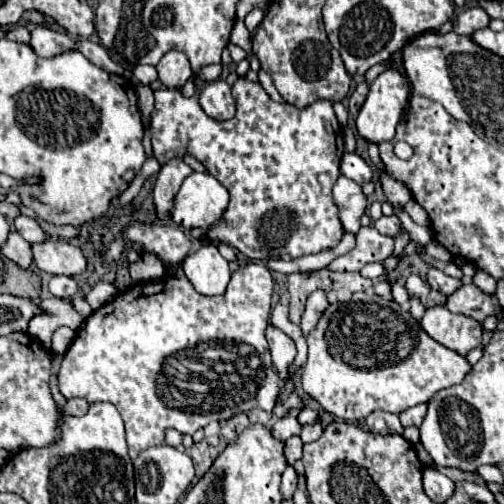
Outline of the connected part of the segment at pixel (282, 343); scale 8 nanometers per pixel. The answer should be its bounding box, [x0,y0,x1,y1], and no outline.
[267,326,295,382]

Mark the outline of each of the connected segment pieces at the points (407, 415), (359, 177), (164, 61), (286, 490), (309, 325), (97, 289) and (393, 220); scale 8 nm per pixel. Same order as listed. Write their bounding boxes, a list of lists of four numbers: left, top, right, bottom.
[[399,404,427,426],[341,154,371,186],[157,50,193,88],[281,464,297,500],[301,290,329,336],[83,280,118,310],[375,214,401,236]]

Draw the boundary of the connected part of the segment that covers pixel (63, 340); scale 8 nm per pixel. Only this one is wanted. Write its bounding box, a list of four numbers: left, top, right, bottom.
[55,328,76,355]

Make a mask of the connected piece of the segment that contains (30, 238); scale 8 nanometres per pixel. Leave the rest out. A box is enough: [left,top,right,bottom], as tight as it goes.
[15,216,47,244]

